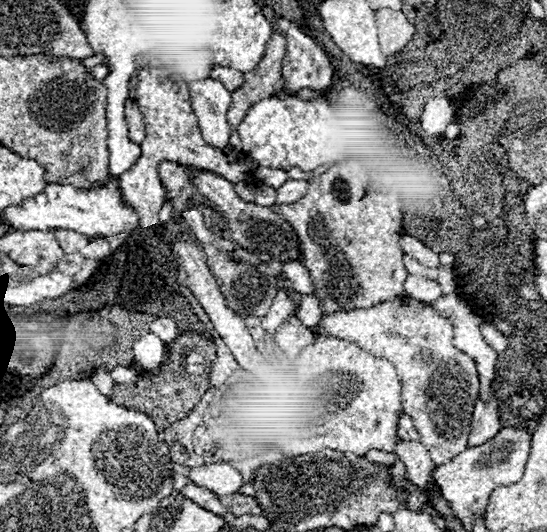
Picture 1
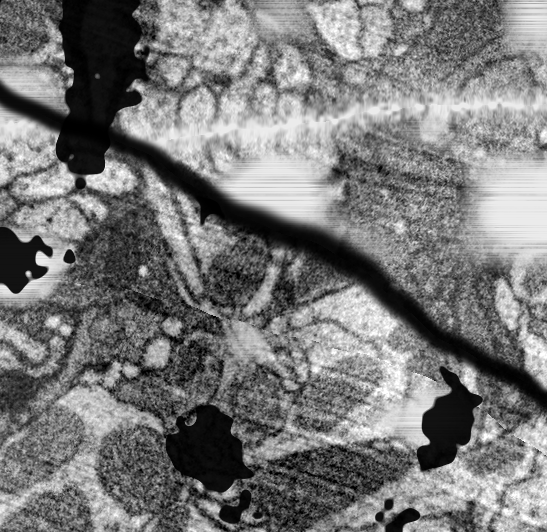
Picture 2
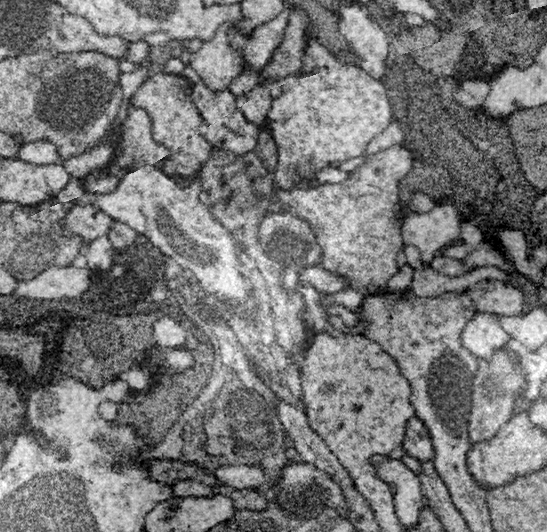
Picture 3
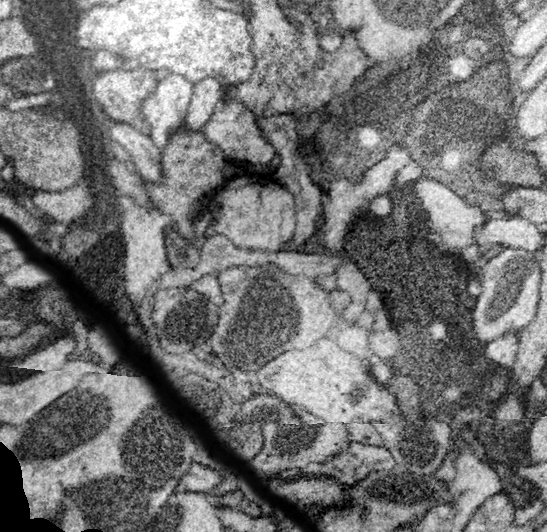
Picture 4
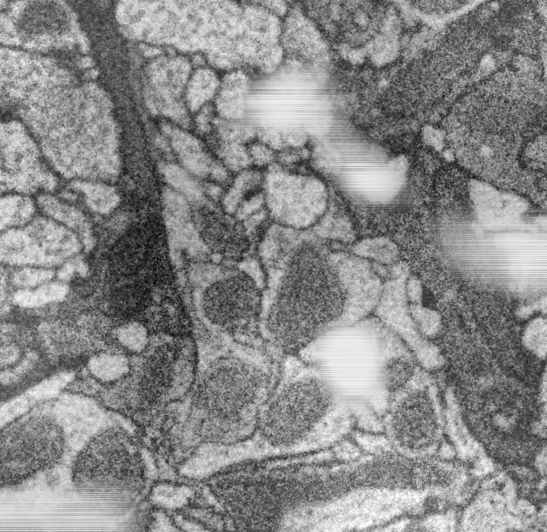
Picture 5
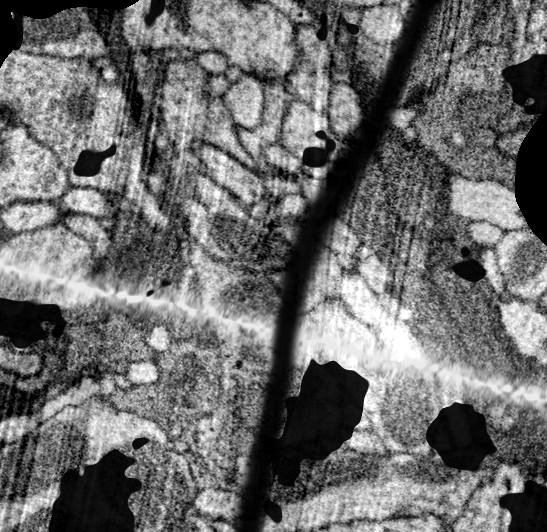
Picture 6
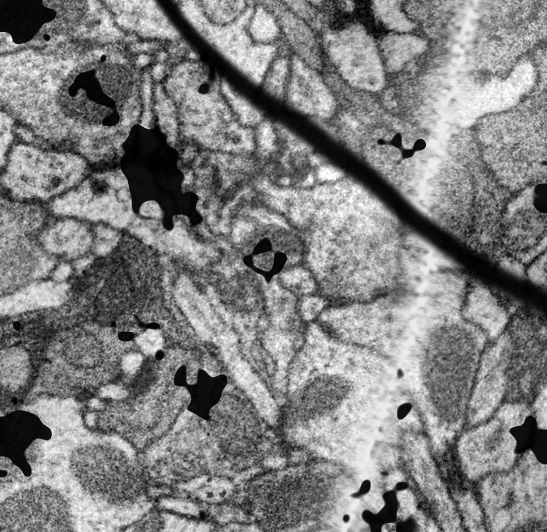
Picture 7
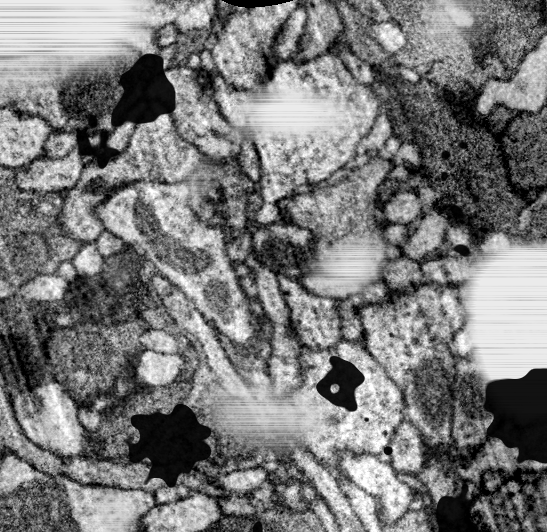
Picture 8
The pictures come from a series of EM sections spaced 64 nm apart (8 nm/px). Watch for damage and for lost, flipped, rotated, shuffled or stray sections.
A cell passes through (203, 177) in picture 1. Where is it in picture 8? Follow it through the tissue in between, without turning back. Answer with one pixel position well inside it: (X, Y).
(348, 223)

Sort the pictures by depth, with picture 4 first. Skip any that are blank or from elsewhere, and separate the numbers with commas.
4, 5, 6, 2, 1, 7, 3, 8

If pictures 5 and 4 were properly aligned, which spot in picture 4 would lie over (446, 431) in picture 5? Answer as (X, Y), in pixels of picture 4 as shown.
(453, 447)

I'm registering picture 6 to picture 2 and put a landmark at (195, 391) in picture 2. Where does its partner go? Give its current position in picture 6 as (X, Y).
(194, 403)

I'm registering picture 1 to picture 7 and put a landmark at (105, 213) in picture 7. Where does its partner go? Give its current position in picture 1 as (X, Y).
(77, 221)

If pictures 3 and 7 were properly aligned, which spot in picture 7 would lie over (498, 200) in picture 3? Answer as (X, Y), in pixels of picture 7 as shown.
(471, 209)

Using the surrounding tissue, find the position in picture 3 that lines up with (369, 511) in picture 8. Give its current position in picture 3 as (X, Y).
(386, 504)

